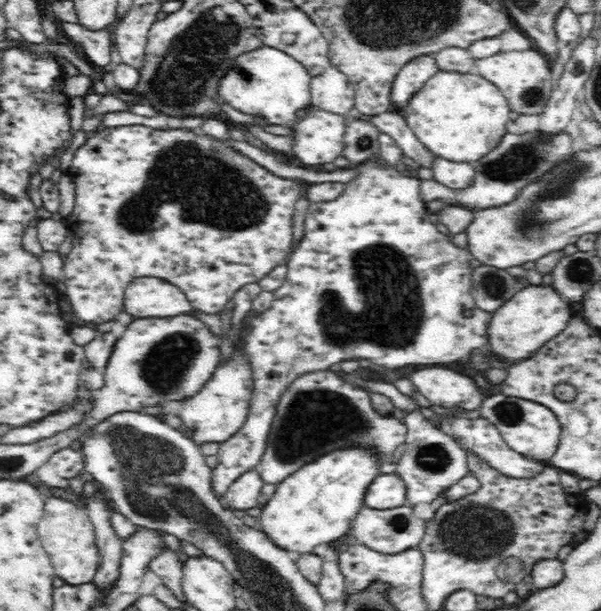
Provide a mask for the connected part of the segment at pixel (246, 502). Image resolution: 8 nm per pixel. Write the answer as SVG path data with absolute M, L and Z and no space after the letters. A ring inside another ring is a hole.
M248 470L242 473L233 481L223 494L229 508L246 510L260 506L258 495L264 487L264 480L255 470Z

